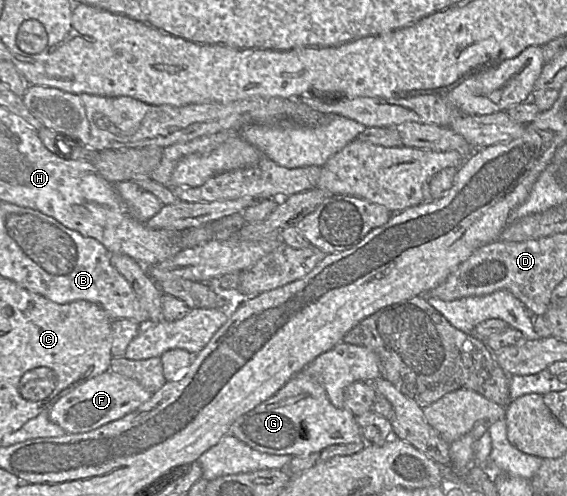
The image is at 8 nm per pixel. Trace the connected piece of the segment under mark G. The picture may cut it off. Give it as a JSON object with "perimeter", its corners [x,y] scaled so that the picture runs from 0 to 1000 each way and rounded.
{"perimeter":[[[541,740],[481,798],[418,843],[406,859],[404,875],[457,911],[515,923],[540,921],[584,897],[638,885],[628,841],[610,823],[587,819],[571,780],[541,750]]]}

